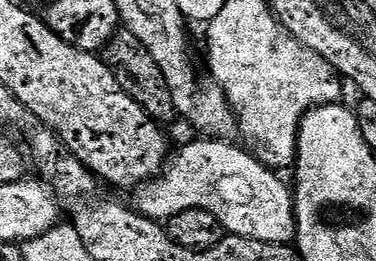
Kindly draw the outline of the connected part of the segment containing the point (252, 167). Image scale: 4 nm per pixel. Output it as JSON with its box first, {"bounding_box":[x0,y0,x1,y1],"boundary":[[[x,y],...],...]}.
{"bounding_box":[138,139,296,245],"boundary":[[[196,139],[184,145],[180,153],[173,152],[166,168],[143,190],[138,211],[143,217],[154,221],[167,222],[169,217],[178,215],[178,211],[201,209],[210,211],[218,223],[222,223],[225,234],[234,237],[245,237],[262,243],[275,245],[292,245],[296,239],[296,215],[294,212],[294,193],[279,181],[277,174],[269,169],[259,156],[247,153],[247,148],[239,149],[228,139]]]}

